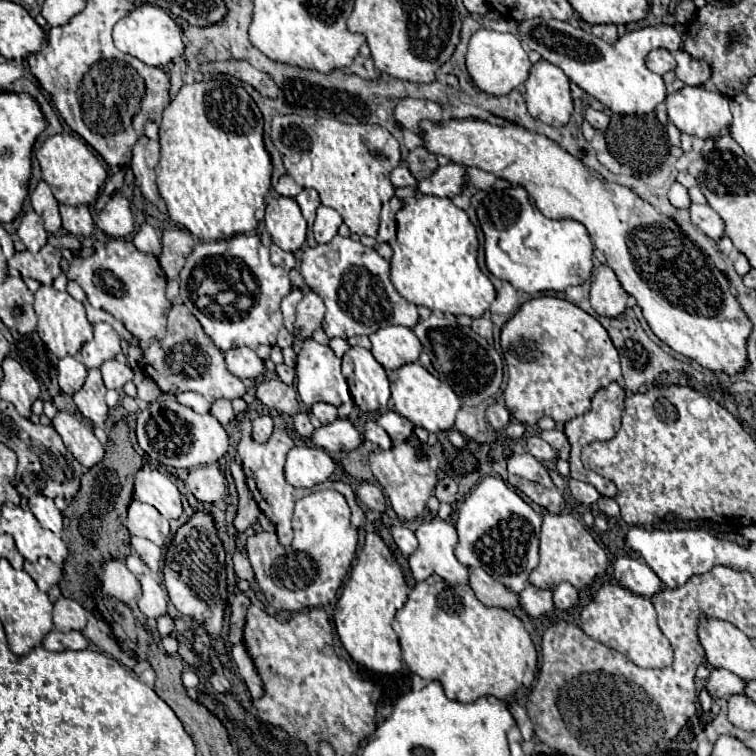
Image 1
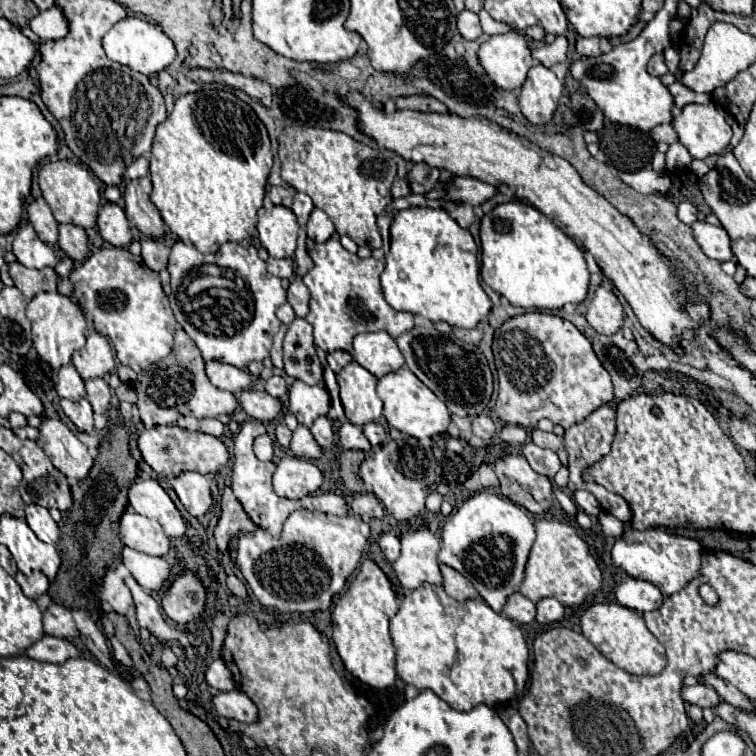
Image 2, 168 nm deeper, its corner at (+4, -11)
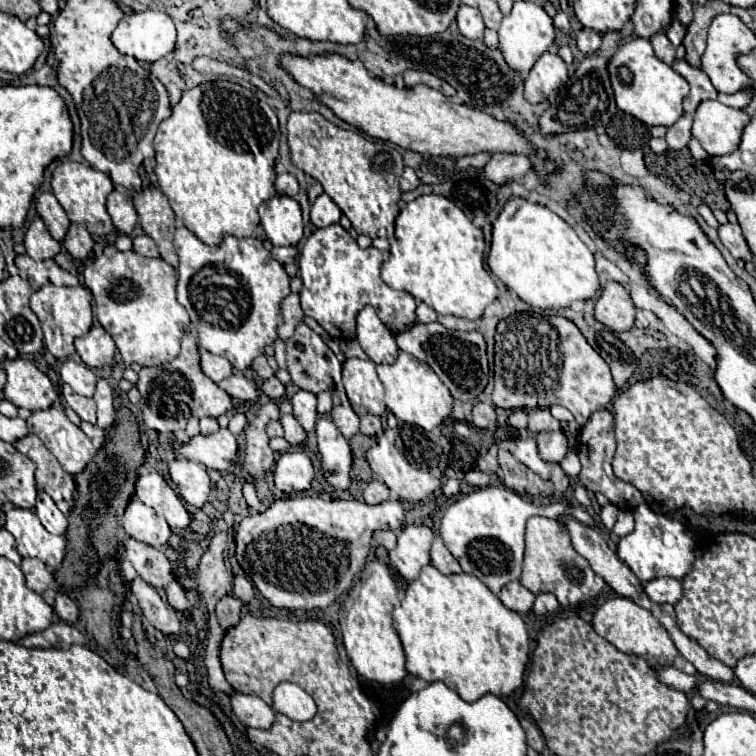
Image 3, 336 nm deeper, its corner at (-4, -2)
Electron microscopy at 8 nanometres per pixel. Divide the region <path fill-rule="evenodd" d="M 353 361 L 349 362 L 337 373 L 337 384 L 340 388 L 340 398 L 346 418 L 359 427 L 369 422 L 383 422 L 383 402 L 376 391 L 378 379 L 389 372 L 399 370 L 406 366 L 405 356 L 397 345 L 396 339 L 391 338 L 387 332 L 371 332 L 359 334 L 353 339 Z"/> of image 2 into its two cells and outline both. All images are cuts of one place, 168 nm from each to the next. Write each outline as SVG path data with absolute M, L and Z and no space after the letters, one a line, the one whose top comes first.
M382 331L355 336L352 356L353 361L361 364L378 379L406 366L405 356L396 339Z
M355 361L349 362L336 376L349 422L359 427L369 422L383 422L383 402L376 391L376 376Z

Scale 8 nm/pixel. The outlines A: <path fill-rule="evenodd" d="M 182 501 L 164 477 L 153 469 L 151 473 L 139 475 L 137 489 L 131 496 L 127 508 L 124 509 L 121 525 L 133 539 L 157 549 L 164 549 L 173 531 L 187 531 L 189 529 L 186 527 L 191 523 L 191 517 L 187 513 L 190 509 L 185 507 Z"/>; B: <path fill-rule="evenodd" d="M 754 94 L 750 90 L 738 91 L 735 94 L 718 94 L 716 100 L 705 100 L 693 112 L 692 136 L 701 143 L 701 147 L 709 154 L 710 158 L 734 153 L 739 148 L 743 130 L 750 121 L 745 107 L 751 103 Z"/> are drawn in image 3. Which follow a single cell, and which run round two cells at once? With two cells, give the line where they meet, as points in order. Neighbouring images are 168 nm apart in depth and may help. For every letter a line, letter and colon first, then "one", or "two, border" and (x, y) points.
A: two, border (134, 495), (159, 514), (172, 531)
B: two, border (716, 100), (729, 106), (742, 109)

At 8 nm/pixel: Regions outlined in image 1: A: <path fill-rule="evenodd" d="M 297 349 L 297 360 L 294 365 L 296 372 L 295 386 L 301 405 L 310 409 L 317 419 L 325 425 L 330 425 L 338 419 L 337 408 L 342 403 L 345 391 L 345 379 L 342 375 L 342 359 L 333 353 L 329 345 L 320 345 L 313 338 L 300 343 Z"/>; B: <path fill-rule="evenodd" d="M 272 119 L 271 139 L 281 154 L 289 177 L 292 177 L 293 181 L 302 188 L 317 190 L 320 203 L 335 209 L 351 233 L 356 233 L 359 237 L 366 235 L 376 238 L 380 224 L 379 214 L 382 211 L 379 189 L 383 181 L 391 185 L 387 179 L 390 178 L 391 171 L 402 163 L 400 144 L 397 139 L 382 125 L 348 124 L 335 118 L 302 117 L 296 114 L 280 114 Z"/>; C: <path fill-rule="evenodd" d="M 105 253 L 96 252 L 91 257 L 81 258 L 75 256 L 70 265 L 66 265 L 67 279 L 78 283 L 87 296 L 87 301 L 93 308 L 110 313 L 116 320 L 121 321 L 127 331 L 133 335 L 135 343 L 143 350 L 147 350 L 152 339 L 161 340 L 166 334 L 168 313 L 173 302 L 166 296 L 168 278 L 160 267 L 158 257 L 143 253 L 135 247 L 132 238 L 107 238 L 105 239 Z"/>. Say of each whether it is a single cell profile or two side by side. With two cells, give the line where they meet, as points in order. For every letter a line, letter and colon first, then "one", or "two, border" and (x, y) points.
A: two, border (337, 407), (330, 403), (318, 401), (308, 408)
B: one
C: one

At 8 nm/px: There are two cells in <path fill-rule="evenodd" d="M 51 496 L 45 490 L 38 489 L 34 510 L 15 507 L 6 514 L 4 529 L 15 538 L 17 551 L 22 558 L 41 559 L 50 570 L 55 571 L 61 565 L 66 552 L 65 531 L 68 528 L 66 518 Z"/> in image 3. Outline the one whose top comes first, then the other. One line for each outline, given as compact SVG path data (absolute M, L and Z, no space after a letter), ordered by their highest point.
M38 489L34 512L41 520L41 524L49 533L64 535L68 528L68 519L57 507L57 504L45 490Z
M15 507L6 514L4 529L15 538L22 558L41 559L50 570L61 565L66 552L65 535L49 533L34 510Z

